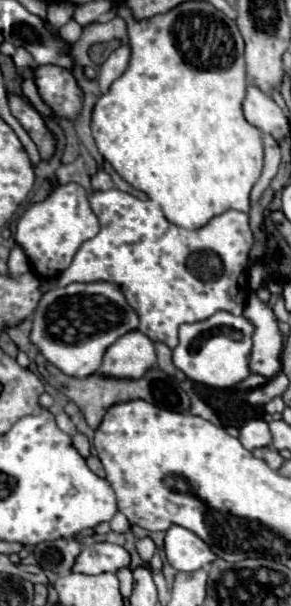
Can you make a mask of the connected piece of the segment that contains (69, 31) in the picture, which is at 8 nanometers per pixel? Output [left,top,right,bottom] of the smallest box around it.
[60,19,82,43]

